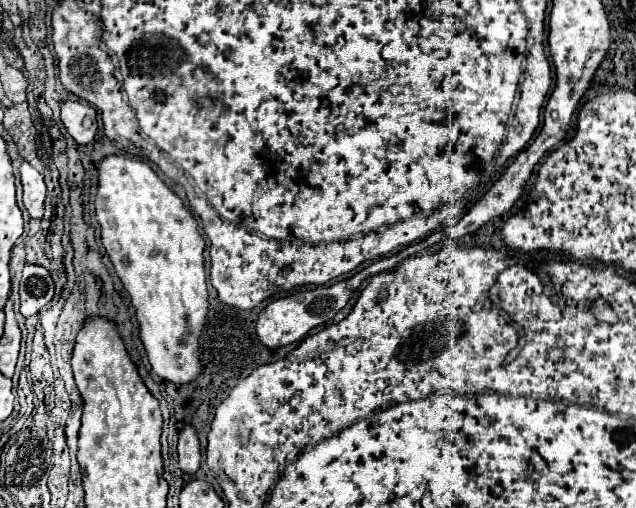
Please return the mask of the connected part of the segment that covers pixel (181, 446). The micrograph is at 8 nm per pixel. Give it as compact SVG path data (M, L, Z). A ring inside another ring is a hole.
M193 425L183 427L179 435L179 443L177 443L177 453L179 453L179 467L185 473L195 473L199 469L201 447L199 447L197 431L193 429Z

